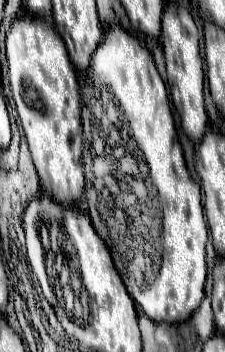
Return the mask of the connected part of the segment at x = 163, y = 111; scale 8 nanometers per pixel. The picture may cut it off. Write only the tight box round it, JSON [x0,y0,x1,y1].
[90,24,208,322]

